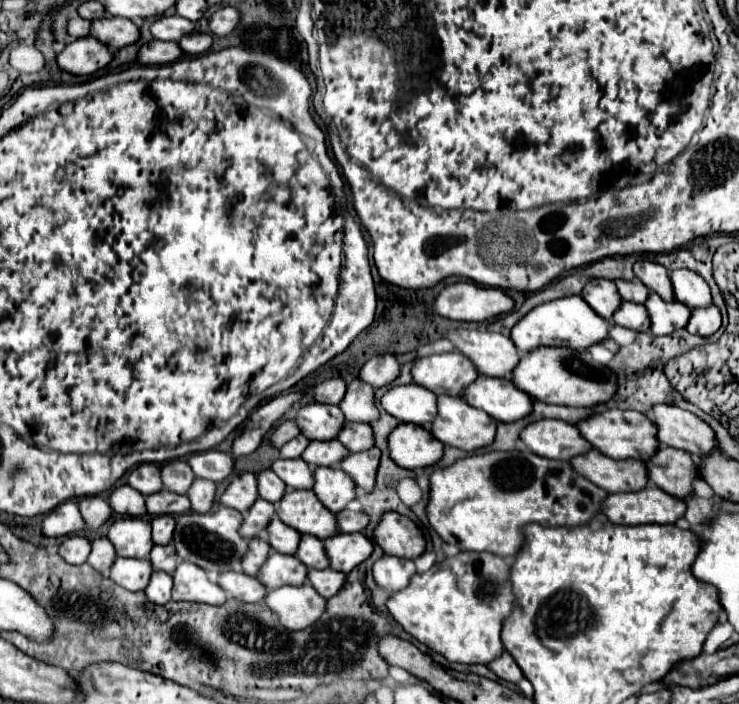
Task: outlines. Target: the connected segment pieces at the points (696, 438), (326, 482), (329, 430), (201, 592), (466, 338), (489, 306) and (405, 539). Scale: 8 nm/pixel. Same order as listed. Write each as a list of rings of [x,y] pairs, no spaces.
[[[654,404],[650,414],[658,430],[656,436],[664,446],[684,448],[694,456],[704,456],[718,446],[712,428],[704,420],[674,404]]]
[[[318,466],[314,468],[314,494],[318,500],[330,510],[330,512],[340,512],[346,508],[350,500],[356,498],[354,494],[354,484],[350,476],[344,476],[340,468],[330,468],[330,466]]]
[[[312,402],[298,408],[294,424],[308,440],[332,440],[344,424],[344,414],[338,406]]]
[[[180,562],[174,578],[174,590],[172,600],[186,600],[186,602],[204,602],[204,604],[224,604],[226,594],[218,584],[210,582],[206,572],[202,568],[196,568],[196,564]]]
[[[454,328],[444,334],[452,346],[462,352],[478,370],[478,374],[502,378],[512,372],[512,364],[516,364],[518,352],[512,340],[504,334],[494,334],[488,330],[466,330]]]
[[[454,282],[442,288],[434,298],[434,312],[460,322],[482,322],[508,314],[514,302],[498,288],[478,286],[474,282]]]
[[[384,512],[380,516],[374,528],[374,540],[380,544],[384,554],[410,560],[416,560],[426,548],[426,540],[418,526],[398,512]]]

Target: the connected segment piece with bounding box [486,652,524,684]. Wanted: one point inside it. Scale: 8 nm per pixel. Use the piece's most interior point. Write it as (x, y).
(504, 667)

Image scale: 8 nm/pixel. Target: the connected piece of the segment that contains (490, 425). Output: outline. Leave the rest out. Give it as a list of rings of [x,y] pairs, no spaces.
[[[438,396],[438,416],[432,422],[434,438],[466,452],[490,446],[496,422],[484,410],[468,406],[460,396]]]

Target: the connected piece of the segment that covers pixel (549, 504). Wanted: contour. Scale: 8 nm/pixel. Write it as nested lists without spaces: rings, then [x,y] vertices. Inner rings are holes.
[[[522,448],[514,452],[490,450],[482,454],[472,454],[468,458],[456,460],[446,468],[436,468],[430,474],[430,498],[426,504],[426,516],[430,526],[440,534],[440,538],[448,544],[458,546],[460,550],[476,550],[476,552],[492,552],[502,558],[514,556],[524,538],[522,526],[530,522],[538,522],[542,526],[580,526],[586,524],[600,508],[600,500],[604,500],[608,492],[592,484],[590,480],[576,474],[568,462],[548,460],[536,456],[534,452]]]

